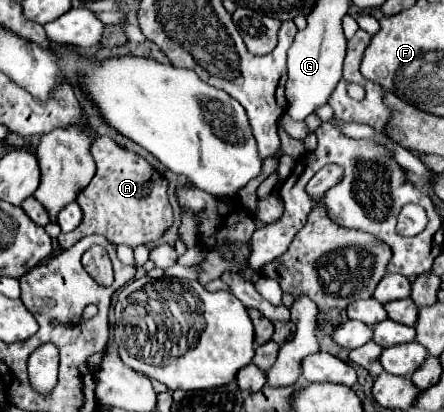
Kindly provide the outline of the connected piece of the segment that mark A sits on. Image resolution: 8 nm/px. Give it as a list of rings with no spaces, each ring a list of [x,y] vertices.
[[[102,135],[96,139],[96,175],[86,189],[78,193],[76,203],[82,207],[82,223],[64,235],[58,235],[62,249],[70,249],[86,235],[100,233],[114,245],[144,245],[158,241],[174,223],[172,205],[168,201],[168,181],[140,155],[120,147],[114,139]]]

